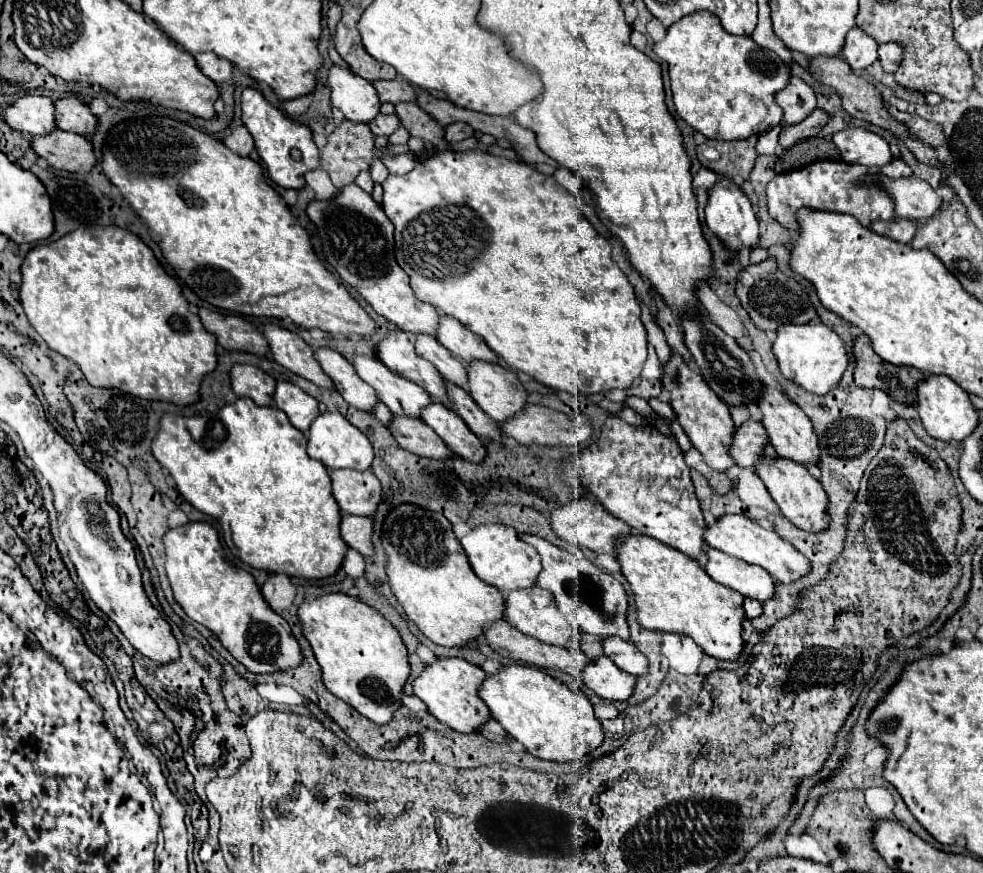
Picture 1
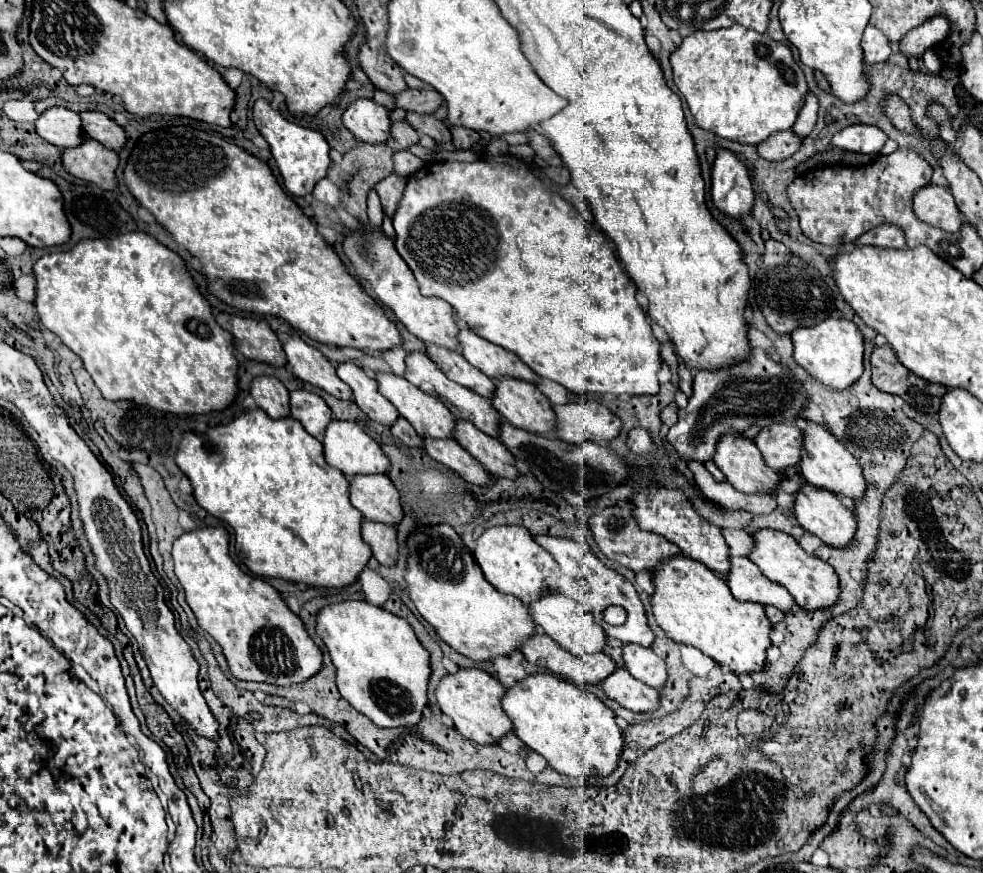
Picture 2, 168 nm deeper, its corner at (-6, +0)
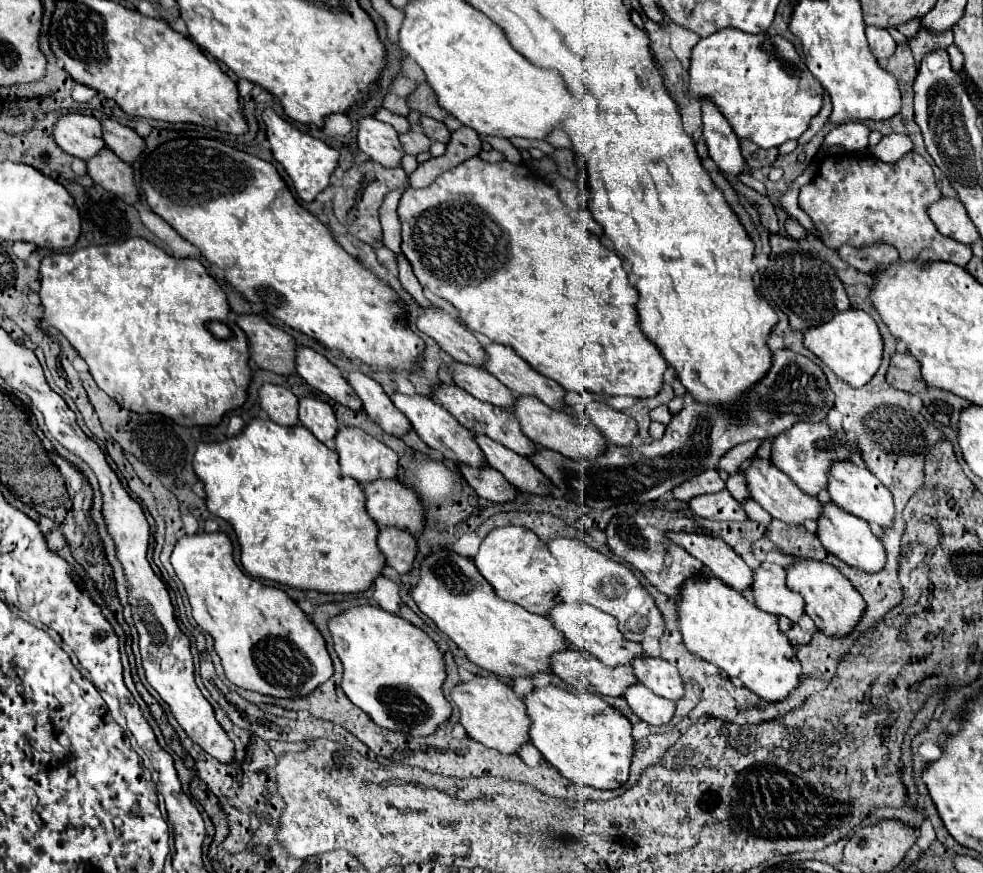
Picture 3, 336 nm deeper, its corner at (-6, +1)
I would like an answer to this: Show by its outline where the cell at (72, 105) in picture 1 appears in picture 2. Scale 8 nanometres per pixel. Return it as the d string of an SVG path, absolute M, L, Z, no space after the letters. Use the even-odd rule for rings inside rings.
M86 111L80 115L82 115L84 133L88 137L96 139L98 143L102 143L104 147L112 151L120 151L126 145L126 131L108 115L98 113L98 111Z

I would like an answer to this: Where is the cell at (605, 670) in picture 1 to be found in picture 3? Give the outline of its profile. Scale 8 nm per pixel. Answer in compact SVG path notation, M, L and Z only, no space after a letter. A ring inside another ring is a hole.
M640 682L632 684L632 688L628 688L628 692L624 692L624 700L628 702L632 712L640 720L644 720L648 724L654 724L654 726L668 724L672 714L674 714L674 706L676 706L674 702L656 696L654 692L650 692Z

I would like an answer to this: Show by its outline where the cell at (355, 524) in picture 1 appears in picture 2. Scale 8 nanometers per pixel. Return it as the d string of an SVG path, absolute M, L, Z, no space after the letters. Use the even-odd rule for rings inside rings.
M364 521L362 523L362 539L372 547L374 557L380 565L394 567L398 561L398 541L396 541L396 527Z

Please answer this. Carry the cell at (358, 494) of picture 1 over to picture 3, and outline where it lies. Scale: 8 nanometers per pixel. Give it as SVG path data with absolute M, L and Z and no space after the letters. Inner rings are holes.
M374 480L364 486L366 510L378 526L394 526L410 534L424 528L424 510L418 496L398 480Z

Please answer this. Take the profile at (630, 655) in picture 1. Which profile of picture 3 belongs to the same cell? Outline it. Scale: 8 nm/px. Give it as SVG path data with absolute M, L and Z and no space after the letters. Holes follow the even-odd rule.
M640 656L640 660L632 660L632 668L638 682L642 682L654 694L668 700L678 700L684 694L678 670L666 660L654 656Z

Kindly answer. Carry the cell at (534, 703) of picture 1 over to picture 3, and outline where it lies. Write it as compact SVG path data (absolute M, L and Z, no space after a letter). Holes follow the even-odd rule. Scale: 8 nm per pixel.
M548 684L544 688L534 688L528 696L522 698L526 704L526 712L530 718L530 742L542 752L542 756L568 780L592 788L612 790L618 788L628 780L630 760L634 752L634 740L632 740L632 724L626 716L622 716L616 708L606 704L600 696L590 692L570 692L566 688Z

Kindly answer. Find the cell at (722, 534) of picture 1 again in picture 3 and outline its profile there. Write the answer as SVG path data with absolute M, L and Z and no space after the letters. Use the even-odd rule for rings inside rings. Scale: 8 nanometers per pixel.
M794 556L794 562L786 568L786 584L792 592L798 592L804 598L806 614L814 620L816 628L828 636L848 634L864 612L862 596L850 584L850 580L844 574L840 574L840 570L832 564Z

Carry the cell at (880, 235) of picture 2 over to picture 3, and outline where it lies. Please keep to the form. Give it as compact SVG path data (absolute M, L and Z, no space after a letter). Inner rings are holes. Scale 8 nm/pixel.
M870 244L864 248L842 246L842 248L838 248L838 254L844 262L848 262L850 266L854 266L856 270L860 270L864 274L874 272L876 268L898 260L898 252L896 252L896 248L890 248L890 244Z

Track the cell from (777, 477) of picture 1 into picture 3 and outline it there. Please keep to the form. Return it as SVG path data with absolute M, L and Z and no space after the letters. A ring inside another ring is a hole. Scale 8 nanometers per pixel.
M824 502L822 504L822 514L820 514L820 518L816 522L818 522L816 536L818 536L820 544L828 552L838 556L842 562L846 562L848 566L864 570L864 572L878 572L884 566L884 546L872 534L868 522L860 520L858 516L852 516L850 512L844 512L834 502Z

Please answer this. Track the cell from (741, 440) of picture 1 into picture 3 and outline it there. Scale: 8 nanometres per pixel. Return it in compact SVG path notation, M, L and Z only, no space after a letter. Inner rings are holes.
M822 422L818 424L794 424L788 432L782 432L772 440L772 454L770 460L776 468L780 468L784 474L788 474L800 490L804 490L810 496L816 496L820 490L826 488L826 474L832 460L844 460L850 458L850 450L856 450L856 440L850 432L832 434L830 428Z

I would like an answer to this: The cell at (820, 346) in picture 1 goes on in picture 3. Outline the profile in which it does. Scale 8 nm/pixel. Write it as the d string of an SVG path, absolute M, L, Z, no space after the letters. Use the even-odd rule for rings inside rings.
M846 310L836 314L830 322L804 330L804 348L816 354L840 380L852 388L864 386L880 366L882 360L882 336L876 322L862 310Z

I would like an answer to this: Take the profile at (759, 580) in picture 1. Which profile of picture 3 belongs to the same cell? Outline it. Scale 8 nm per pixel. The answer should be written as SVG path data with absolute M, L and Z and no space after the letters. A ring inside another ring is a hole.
M762 562L752 576L750 592L754 596L754 604L764 612L798 622L804 612L804 600L800 594L786 588L786 570L778 564Z

